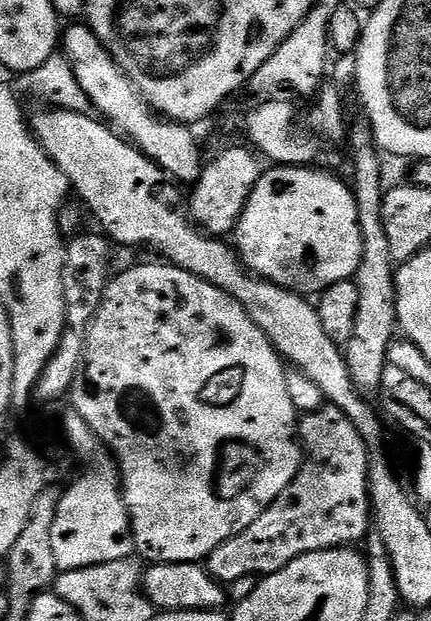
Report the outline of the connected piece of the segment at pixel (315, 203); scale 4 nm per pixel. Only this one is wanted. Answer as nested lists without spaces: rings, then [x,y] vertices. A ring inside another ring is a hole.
[[[273,165],[268,169],[261,173],[258,184],[254,184],[254,192],[250,192],[250,200],[246,200],[246,208],[234,231],[234,249],[241,265],[249,274],[267,278],[269,282],[305,296],[319,295],[330,284],[349,281],[363,256],[353,187],[328,174],[332,172],[324,168]]]

